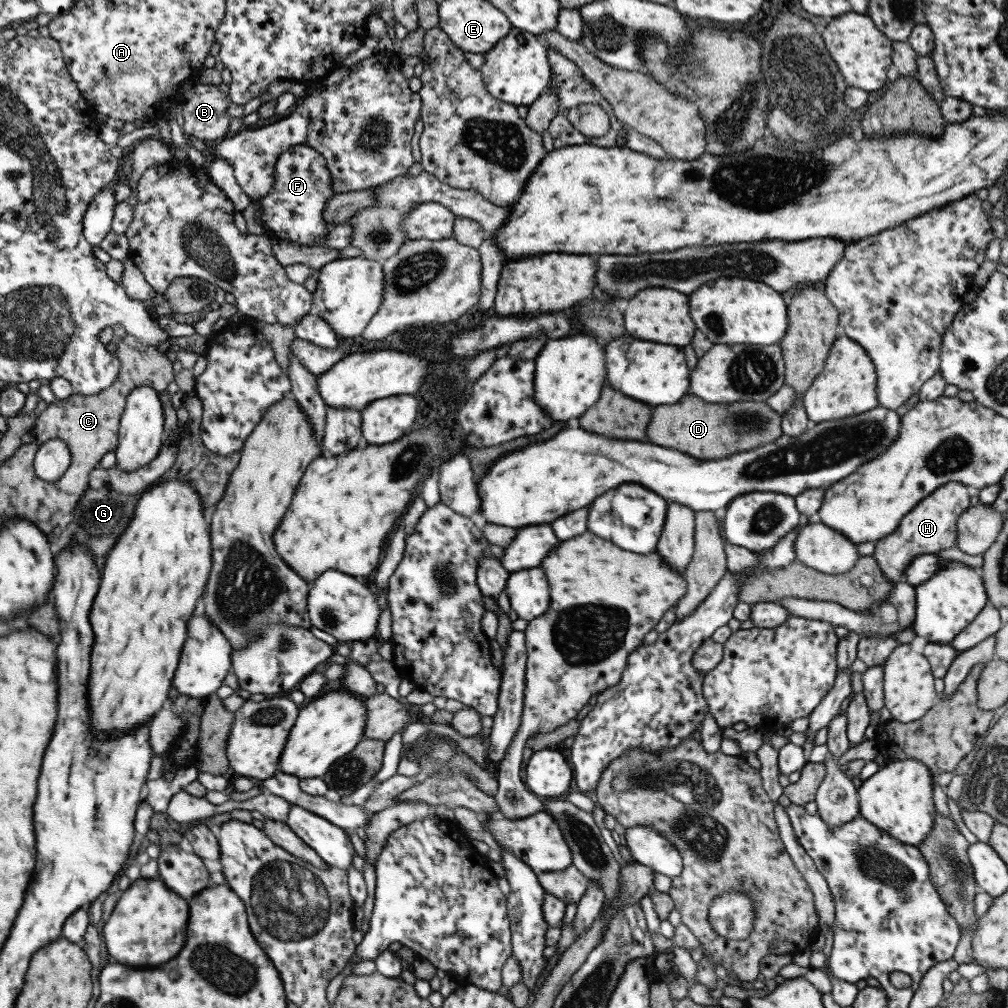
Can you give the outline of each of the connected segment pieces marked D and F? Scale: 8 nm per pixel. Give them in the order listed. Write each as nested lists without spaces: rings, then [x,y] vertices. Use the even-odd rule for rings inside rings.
[[[683,396],[681,402],[673,406],[655,406],[651,420],[646,428],[646,437],[650,443],[669,447],[673,450],[689,454],[699,459],[721,459],[731,454],[753,450],[765,446],[782,435],[780,415],[764,402],[733,402],[727,404],[727,414],[723,412],[721,422],[721,406],[705,404],[695,396]]]
[[[290,146],[279,154],[275,161],[273,176],[273,186],[257,201],[264,235],[297,245],[311,247],[321,245],[321,241],[325,241],[323,236],[327,237],[331,230],[325,226],[321,211],[325,200],[335,193],[324,158],[311,147]]]

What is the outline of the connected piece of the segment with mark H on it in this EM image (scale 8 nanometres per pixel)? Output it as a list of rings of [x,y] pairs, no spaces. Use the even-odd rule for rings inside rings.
[[[947,482],[929,496],[922,498],[901,520],[891,534],[876,540],[872,557],[883,576],[891,583],[902,582],[905,569],[920,554],[934,554],[956,544],[957,517],[969,507],[971,488],[961,483]]]

